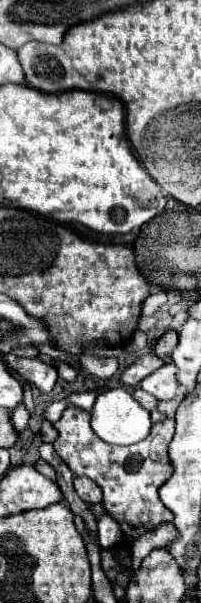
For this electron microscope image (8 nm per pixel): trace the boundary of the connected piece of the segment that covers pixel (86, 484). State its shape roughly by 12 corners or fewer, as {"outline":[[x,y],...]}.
{"outline":[[75,477],[75,491],[85,503],[101,503],[101,487],[89,477]]}

